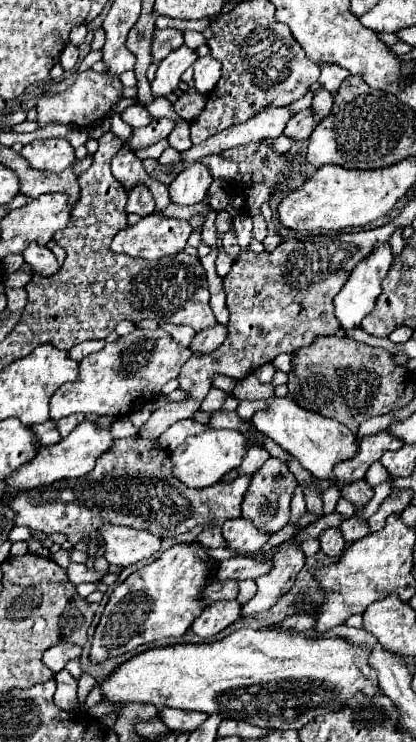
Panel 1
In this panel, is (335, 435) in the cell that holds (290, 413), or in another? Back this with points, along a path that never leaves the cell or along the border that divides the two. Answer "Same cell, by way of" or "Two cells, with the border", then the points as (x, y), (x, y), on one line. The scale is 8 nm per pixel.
Same cell, by way of (334, 436)

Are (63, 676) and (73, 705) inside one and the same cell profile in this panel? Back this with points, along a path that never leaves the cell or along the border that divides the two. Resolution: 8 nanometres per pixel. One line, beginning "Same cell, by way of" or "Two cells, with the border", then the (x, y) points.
Same cell, by way of (72, 683)

